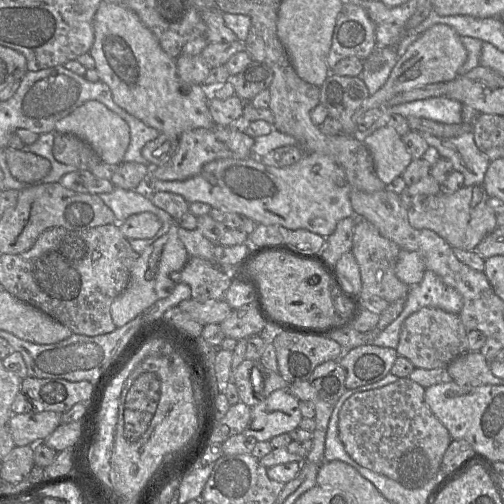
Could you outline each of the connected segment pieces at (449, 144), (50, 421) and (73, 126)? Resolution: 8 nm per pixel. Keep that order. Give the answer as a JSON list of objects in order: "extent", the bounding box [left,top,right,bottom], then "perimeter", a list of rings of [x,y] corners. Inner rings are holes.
[{"extent":[418,132,490,186],"perimeter":[[[427,132],[418,133],[441,157],[450,160],[455,171],[463,174],[464,186],[483,186],[490,160],[477,147],[473,132],[449,139],[438,138]]]},{"extent":[8,411,62,446],"perimeter":[[[31,411],[13,414],[8,428],[16,446],[26,446],[44,440],[61,424],[62,413]]]},{"extent":[54,100,130,164],"perimeter":[[[94,100],[85,102],[71,114],[59,120],[54,132],[69,133],[81,138],[93,148],[101,161],[107,164],[121,164],[130,143],[128,124],[104,104]]]}]

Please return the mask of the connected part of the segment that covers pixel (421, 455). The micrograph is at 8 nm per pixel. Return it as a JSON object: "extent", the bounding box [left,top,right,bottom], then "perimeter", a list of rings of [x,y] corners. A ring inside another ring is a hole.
{"extent":[338,377,451,489],"perimeter":[[[407,377],[377,389],[352,394],[343,403],[338,415],[338,434],[348,455],[359,465],[384,475],[407,489],[420,488],[426,484],[439,472],[451,437],[427,406],[424,392],[422,386]]]}

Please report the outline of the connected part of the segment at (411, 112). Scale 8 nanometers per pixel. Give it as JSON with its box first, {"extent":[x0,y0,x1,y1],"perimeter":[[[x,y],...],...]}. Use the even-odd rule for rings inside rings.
{"extent":[359,96,462,143],"perimeter":[[[445,96],[416,100],[393,107],[381,106],[380,108],[381,116],[361,134],[359,140],[362,143],[366,136],[379,128],[386,127],[393,114],[405,118],[425,118],[444,124],[462,123],[462,103]]]}

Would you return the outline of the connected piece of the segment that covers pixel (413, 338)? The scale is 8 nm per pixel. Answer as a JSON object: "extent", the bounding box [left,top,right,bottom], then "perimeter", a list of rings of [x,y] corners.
{"extent":[395,307,468,370],"perimeter":[[[424,307],[406,318],[395,350],[399,356],[408,359],[415,368],[426,370],[446,368],[452,360],[468,351],[466,335],[467,331],[459,314]]]}

